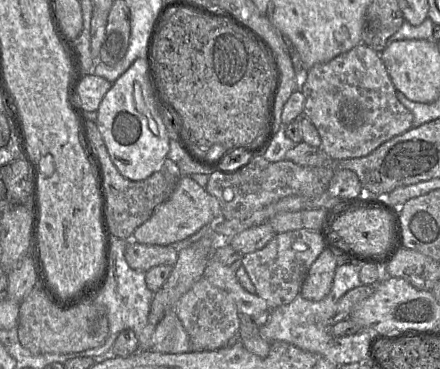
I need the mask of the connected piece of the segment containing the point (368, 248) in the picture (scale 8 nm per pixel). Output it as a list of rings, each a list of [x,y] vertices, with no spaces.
[[[360,208],[339,216],[333,228],[354,251],[367,257],[381,257],[397,244],[396,220],[380,209]]]

